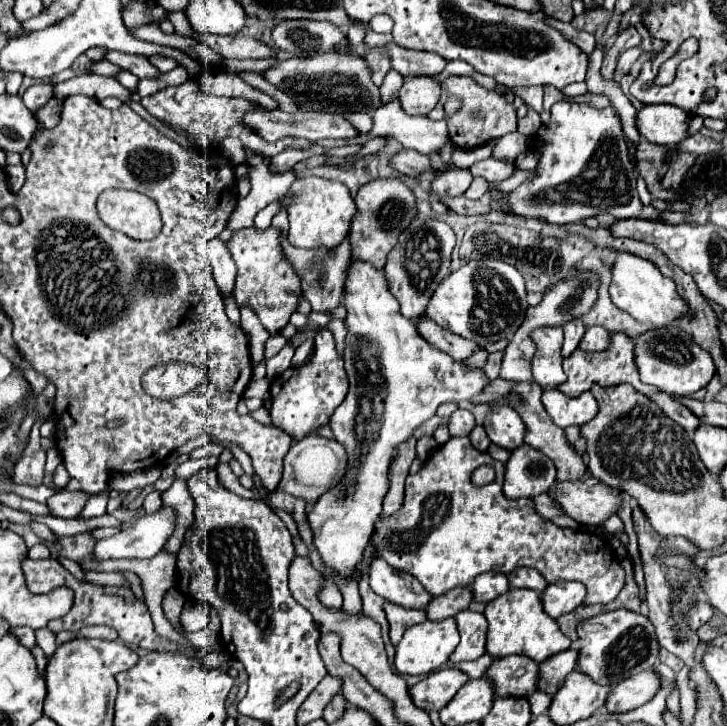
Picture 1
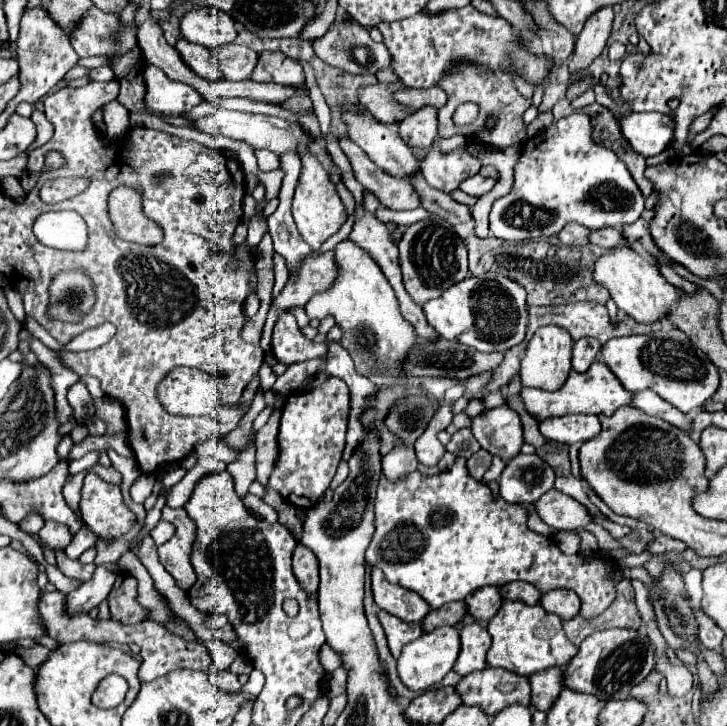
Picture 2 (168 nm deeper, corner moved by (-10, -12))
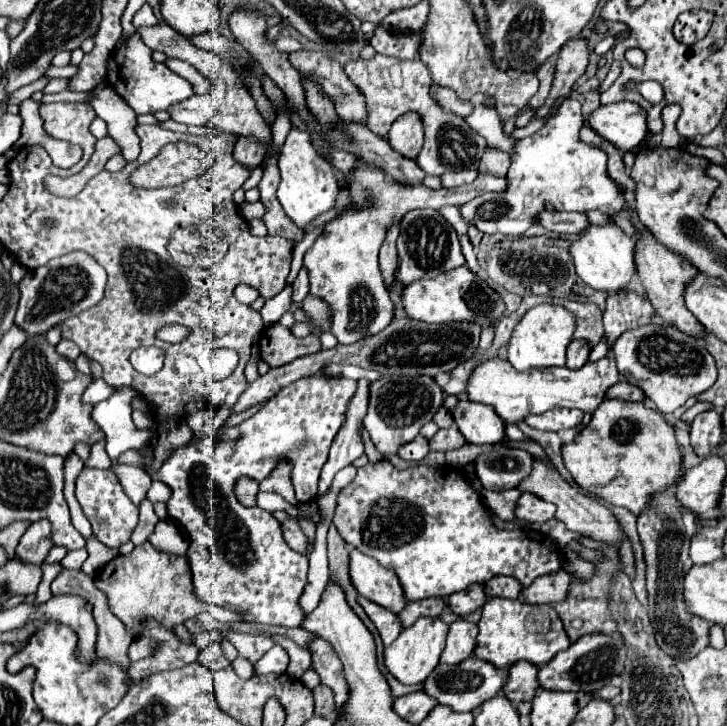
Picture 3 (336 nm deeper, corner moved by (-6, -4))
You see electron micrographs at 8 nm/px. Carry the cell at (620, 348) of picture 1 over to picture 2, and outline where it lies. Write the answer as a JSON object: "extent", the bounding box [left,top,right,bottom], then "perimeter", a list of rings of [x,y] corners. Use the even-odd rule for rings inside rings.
{"extent":[522,361,634,420],"perimeter":[[[595,361],[586,372],[570,372],[564,386],[556,392],[548,392],[542,388],[522,388],[522,398],[526,404],[526,410],[538,418],[546,420],[550,416],[564,416],[564,414],[606,414],[612,416],[620,406],[630,404],[634,398],[634,392],[628,392],[622,388],[620,380],[610,372],[610,368],[603,362]]]}

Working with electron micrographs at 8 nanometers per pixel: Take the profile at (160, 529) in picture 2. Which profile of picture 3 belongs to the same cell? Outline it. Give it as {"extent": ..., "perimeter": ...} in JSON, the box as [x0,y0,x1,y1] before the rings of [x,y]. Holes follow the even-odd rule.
{"extent":[150,520,188,556],"perimeter":[[[160,520],[156,524],[154,534],[150,536],[150,544],[160,552],[176,556],[186,556],[188,550],[188,540],[184,538],[180,526],[172,520]]]}

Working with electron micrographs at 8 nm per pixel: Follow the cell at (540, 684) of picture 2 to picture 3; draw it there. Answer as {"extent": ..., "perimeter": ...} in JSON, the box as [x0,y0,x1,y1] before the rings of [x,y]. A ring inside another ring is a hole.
{"extent":[502,660,538,706],"perimeter":[[[520,660],[518,664],[510,666],[508,682],[502,686],[502,694],[516,706],[520,702],[530,702],[538,688],[538,668]]]}

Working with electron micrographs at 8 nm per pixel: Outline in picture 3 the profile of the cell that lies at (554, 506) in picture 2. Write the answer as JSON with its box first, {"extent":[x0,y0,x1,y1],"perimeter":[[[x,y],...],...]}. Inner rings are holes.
{"extent":[514,492,556,522],"perimeter":[[[528,492],[518,498],[516,508],[514,508],[516,518],[526,520],[526,522],[548,522],[554,518],[554,512],[556,512],[554,504],[544,502],[538,496],[528,494]]]}

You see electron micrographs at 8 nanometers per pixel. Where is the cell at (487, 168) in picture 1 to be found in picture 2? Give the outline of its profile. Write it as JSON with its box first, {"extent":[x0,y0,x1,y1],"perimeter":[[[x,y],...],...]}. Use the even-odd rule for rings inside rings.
{"extent":[460,174,496,196],"perimeter":[[[476,174],[476,176],[468,178],[468,180],[464,180],[460,184],[460,190],[464,190],[466,194],[472,194],[472,196],[482,196],[482,194],[490,192],[494,188],[494,184],[496,184],[494,178],[484,178],[484,176]]]}

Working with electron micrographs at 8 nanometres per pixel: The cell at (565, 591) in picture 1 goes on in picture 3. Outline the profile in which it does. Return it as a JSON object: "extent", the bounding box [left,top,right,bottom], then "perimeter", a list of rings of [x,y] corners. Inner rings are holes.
{"extent":[520,570,570,604],"perimeter":[[[562,570],[556,574],[546,574],[534,580],[530,586],[526,586],[520,596],[524,604],[552,604],[564,600],[568,594],[570,576]]]}

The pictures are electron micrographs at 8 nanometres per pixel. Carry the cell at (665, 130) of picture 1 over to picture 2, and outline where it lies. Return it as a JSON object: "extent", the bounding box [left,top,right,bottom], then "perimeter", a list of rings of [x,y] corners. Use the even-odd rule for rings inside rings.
{"extent":[620,112,674,156],"perimeter":[[[630,112],[620,120],[620,128],[630,146],[642,156],[656,156],[674,140],[674,116],[670,114]]]}

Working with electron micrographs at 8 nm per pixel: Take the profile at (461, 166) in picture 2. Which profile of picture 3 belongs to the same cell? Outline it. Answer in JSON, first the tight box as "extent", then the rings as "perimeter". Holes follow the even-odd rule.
{"extent":[344,54,486,176],"perimeter":[[[376,54],[370,60],[356,58],[344,64],[346,76],[360,88],[366,98],[368,120],[366,126],[385,137],[393,122],[406,112],[418,112],[424,124],[424,148],[418,156],[418,166],[430,176],[442,176],[444,172],[460,172],[466,168],[478,168],[480,158],[486,150],[486,138],[476,134],[462,116],[444,110],[432,94],[432,78],[426,64],[418,60],[394,60],[390,56]]]}

